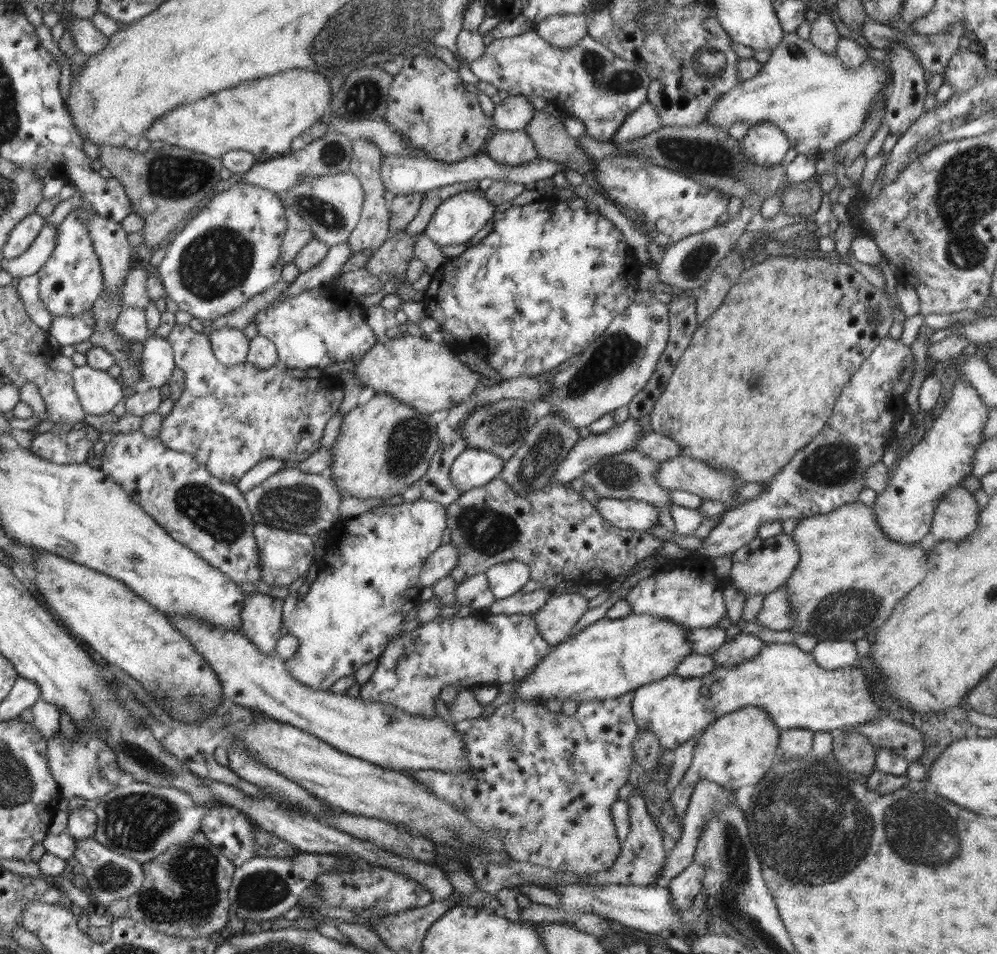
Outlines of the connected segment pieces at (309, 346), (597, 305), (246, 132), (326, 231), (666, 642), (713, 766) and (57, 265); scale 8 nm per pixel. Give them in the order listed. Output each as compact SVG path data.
M322 286L300 293L298 297L285 298L276 304L273 302L257 313L254 322L258 334L269 338L277 348L279 360L284 368L307 370L308 368L324 369L334 362L360 360L376 343L372 328L366 322L366 313L357 296L352 296L342 290L336 292L331 287Z
M581 197L570 198L566 201L558 200L548 210L550 210L550 220L538 218L538 199L536 199L534 204L512 205L504 212L495 212L491 218L492 231L478 244L470 245L457 257L448 258L447 262L444 262L444 266L436 269L431 274L430 286L428 290L424 291L424 297L421 300L428 317L434 318L440 327L450 331L456 337L456 341L462 341L462 344L465 344L468 349L476 350L476 353L488 362L503 379L535 377L560 366L575 354L580 355L608 328L610 321L615 316L622 314L632 304L638 290L638 273L641 263L626 244L622 233L610 220L600 215L599 212L588 211L586 200Z
M290 69L177 106L158 117L143 136L151 143L164 141L167 147L175 145L211 158L221 158L232 150L246 150L256 162L266 162L290 154L292 140L322 115L331 113L332 97L324 75L309 69Z
M350 172L305 178L278 195L283 206L297 212L310 225L314 237L329 247L347 242L358 224L364 202L361 182Z
M630 614L625 616L625 618L616 618L616 619L602 619L598 620L593 626L588 626L584 628L582 632L576 634L574 637L567 638L564 642L552 647L552 650L541 660L530 674L527 674L521 680L518 680L520 683L516 685L516 689L510 691L513 694L513 699L519 701L534 701L536 704L542 703L546 704L548 699L560 698L563 702L565 700L571 700L574 702L587 701L588 699L596 700L604 700L605 698L616 698L626 694L630 691L635 691L637 688L640 688L642 685L647 685L648 683L660 680L668 675L674 674L676 667L681 664L681 662L687 658L687 656L693 652L692 645L690 645L691 638L690 631L688 628L684 628L684 626L676 626L676 624L672 624L672 622L668 622L668 620L664 620L664 618L658 618L656 615L651 614Z
M745 706L740 710L723 714L711 725L708 725L703 732L696 737L696 743L693 747L692 764L671 794L675 815L683 822L691 794L694 790L693 786L700 779L713 780L716 784L726 788L728 791L730 789L736 790L740 788L740 786L750 786L750 784L759 783L764 773L777 763L778 751L780 750L779 731L774 719L763 708L757 706Z
M86 202L66 216L57 227L52 254L49 254L48 260L37 272L40 300L53 316L84 314L91 310L93 302L103 293L102 267L85 225L85 218L79 216L80 209L93 212L93 208Z

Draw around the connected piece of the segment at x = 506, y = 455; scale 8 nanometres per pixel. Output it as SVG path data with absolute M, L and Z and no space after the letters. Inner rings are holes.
M503 398L494 404L487 402L477 406L463 422L461 433L468 447L482 449L502 460L509 459L520 447L524 446L525 436L536 424L534 403L520 398Z

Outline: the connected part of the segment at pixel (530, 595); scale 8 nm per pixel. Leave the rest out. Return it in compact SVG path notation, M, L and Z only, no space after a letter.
M545 590L532 592L518 591L516 594L504 599L497 599L486 610L492 614L536 614L548 601L552 594Z

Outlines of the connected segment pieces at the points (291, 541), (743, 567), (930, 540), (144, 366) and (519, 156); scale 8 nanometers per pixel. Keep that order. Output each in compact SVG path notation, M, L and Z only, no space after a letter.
M259 523L253 527L253 534L260 552L261 580L268 586L289 586L306 574L315 562L313 537Z
M785 533L765 539L756 537L732 554L732 570L728 580L734 582L736 588L745 594L746 598L753 594L766 596L768 593L774 592L779 586L785 584L798 566L800 552L796 545L791 535Z
M962 486L950 489L938 502L930 533L922 540L922 546L930 550L938 542L956 542L970 536L976 531L981 511L974 494Z
M148 337L143 342L141 358L141 387L159 389L174 376L176 370L173 350L163 338Z
M525 129L498 130L485 146L488 156L503 165L520 166L538 158L532 138Z

